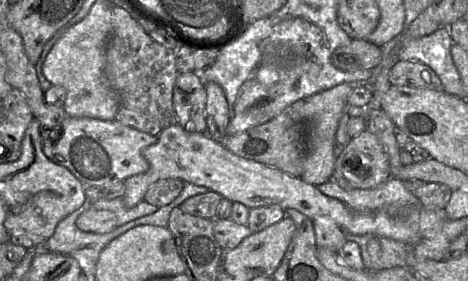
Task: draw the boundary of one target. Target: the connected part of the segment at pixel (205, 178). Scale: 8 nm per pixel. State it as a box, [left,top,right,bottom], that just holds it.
[121,124,444,246]

